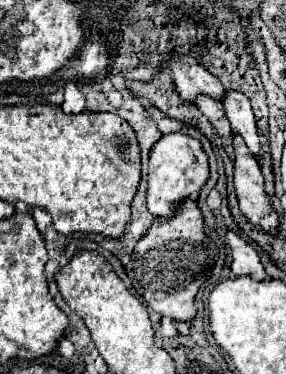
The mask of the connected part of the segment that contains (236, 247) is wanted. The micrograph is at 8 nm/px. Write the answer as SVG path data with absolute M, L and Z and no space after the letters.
M227 231L227 243L231 247L231 255L233 255L233 263L231 263L231 273L235 277L241 275L249 275L255 281L265 281L267 273L259 261L257 251L253 249L253 245L249 245L245 239L241 239L237 233Z

